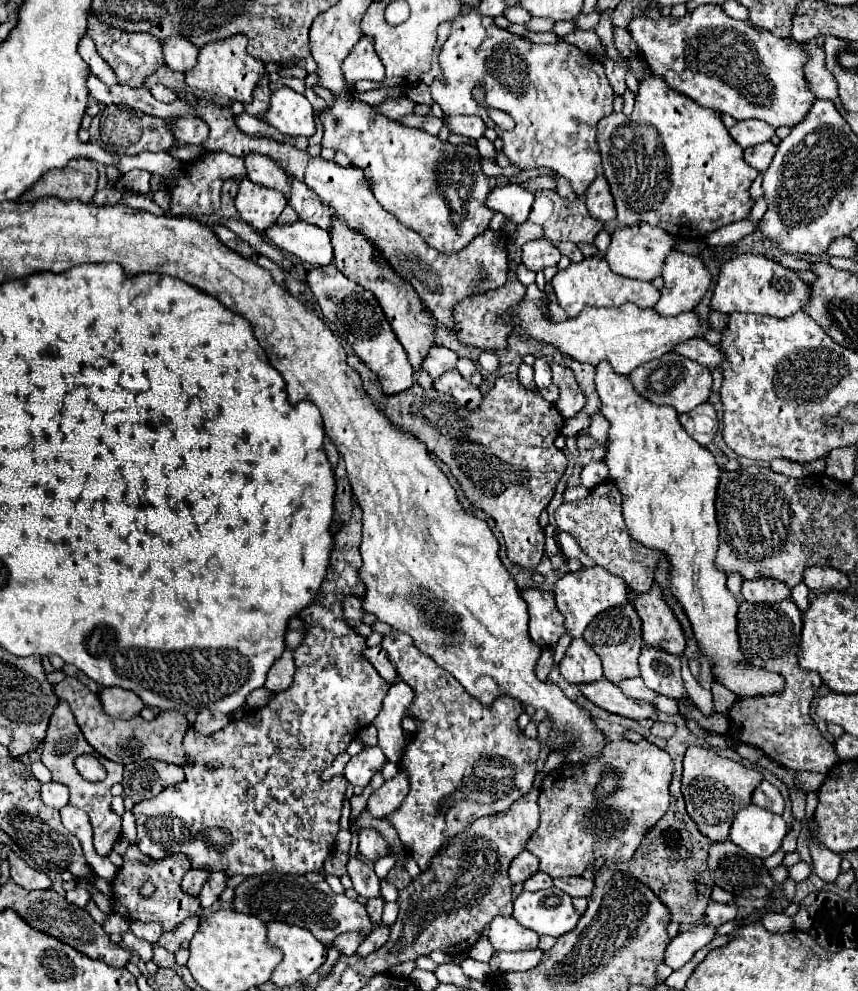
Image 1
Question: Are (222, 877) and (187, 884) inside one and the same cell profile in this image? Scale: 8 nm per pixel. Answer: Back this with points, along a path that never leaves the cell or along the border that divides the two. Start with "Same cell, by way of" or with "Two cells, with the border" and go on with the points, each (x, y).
Two cells, with the border (198, 896), (200, 896), (200, 890), (202, 890), (202, 886), (206, 883), (206, 880), (208, 879), (208, 876), (211, 874), (211, 872)

